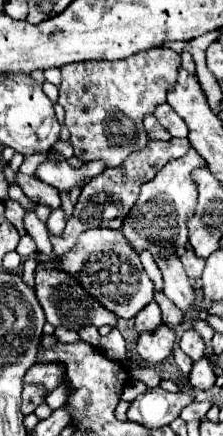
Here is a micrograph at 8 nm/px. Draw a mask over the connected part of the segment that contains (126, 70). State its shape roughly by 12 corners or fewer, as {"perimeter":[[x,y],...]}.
{"perimeter":[[181,55],[61,67],[75,155],[121,165],[145,147]]}

